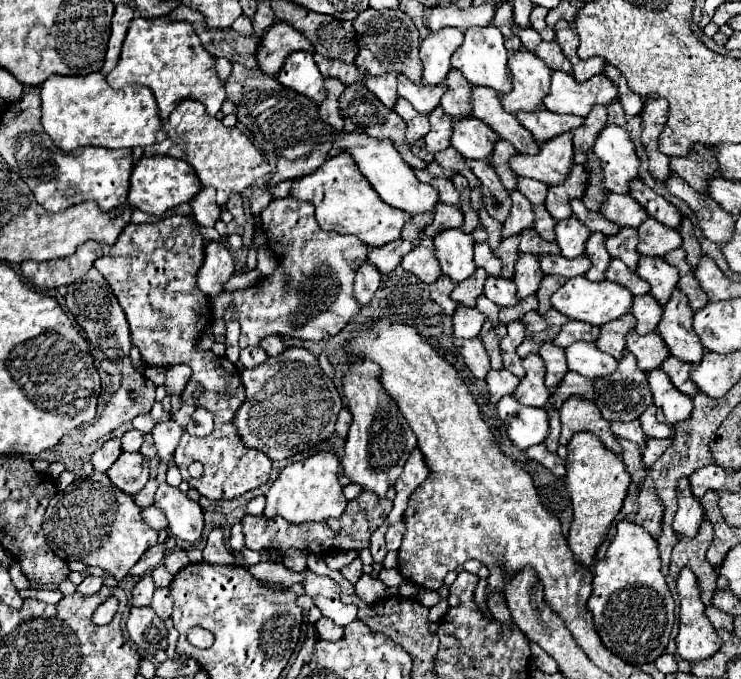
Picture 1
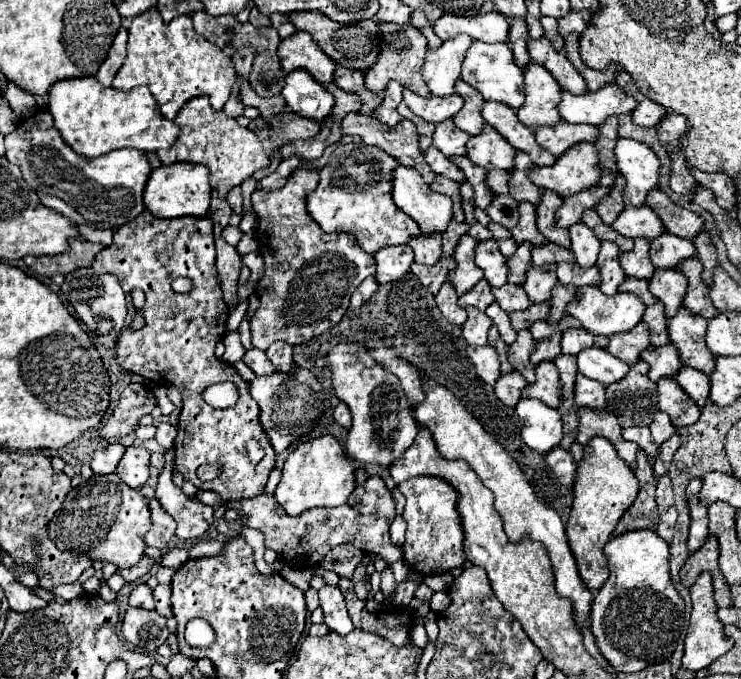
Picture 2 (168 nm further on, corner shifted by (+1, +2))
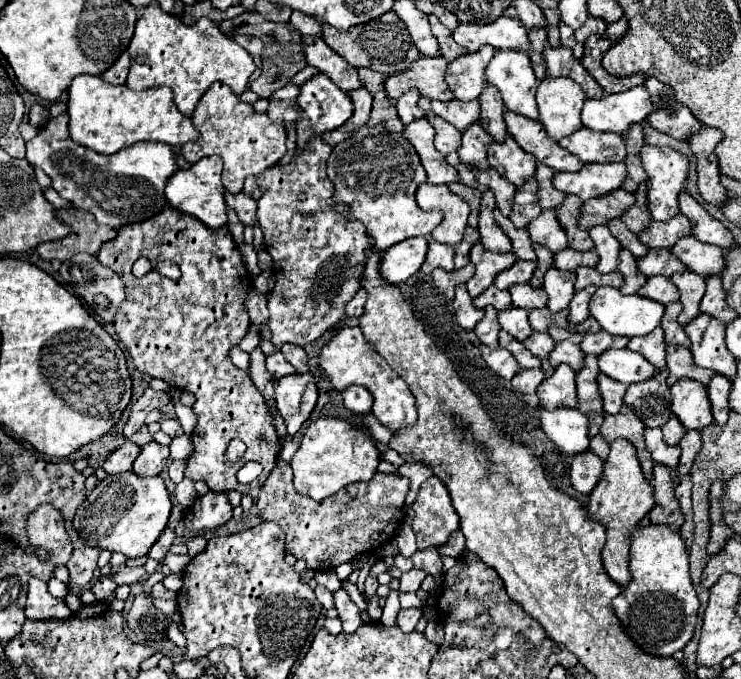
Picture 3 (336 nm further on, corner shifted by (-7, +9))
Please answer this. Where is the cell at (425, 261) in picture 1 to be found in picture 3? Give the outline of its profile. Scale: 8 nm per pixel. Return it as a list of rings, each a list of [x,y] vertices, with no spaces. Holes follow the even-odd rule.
[[[467,263],[465,267],[453,269],[453,271],[449,271],[449,273],[445,273],[443,269],[435,269],[435,271],[431,273],[431,277],[433,277],[435,285],[437,285],[449,299],[453,299],[455,287],[457,287],[459,283],[465,283],[473,273],[475,273],[475,271],[473,271],[473,263]]]

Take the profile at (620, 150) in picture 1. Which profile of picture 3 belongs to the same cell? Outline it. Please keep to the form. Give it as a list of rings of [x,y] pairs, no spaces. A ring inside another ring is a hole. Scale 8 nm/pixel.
[[[645,145],[639,157],[647,173],[647,201],[653,219],[665,221],[677,215],[677,195],[685,187],[689,159],[671,147],[653,145]]]

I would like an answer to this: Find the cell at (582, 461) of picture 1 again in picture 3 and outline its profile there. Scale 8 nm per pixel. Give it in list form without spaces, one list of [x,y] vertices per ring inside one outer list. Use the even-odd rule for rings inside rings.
[[[617,439],[611,443],[609,457],[603,463],[603,475],[595,489],[589,493],[587,501],[587,513],[589,519],[601,523],[607,531],[607,543],[603,547],[601,559],[607,575],[617,585],[627,585],[631,581],[629,577],[629,535],[637,527],[637,523],[649,513],[653,507],[653,485],[643,477],[641,465],[637,461],[637,451],[629,441]]]

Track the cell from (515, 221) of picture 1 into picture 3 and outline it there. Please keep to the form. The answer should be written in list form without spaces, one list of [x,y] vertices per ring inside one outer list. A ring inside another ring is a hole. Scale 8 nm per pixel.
[[[543,209],[541,215],[529,223],[527,233],[529,233],[529,237],[531,237],[533,243],[545,245],[553,253],[557,253],[557,251],[561,251],[561,249],[567,247],[565,231],[561,229],[555,213],[549,211],[549,209]]]

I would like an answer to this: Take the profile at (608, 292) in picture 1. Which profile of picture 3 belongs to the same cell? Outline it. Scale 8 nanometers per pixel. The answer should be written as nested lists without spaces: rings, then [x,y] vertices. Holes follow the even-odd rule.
[[[599,287],[595,291],[595,295],[591,297],[589,313],[591,313],[591,317],[595,317],[601,323],[601,327],[607,333],[635,337],[635,335],[651,333],[659,325],[663,313],[665,313],[665,307],[657,305],[657,301],[649,301],[645,297],[639,297],[639,295],[623,295],[615,287]]]

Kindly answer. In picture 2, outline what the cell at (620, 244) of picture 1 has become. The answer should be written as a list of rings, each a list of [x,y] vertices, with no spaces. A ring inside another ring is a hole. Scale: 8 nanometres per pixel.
[[[635,240],[635,248],[621,254],[621,268],[627,276],[649,280],[655,274],[655,266],[649,262],[649,240]]]

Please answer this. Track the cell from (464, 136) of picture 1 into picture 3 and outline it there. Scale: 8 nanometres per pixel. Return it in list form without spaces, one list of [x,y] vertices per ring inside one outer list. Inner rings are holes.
[[[507,135],[503,143],[491,141],[489,149],[493,151],[493,155],[487,157],[489,165],[513,185],[523,185],[523,181],[535,173],[535,157],[531,153],[525,153],[517,143],[513,143],[511,135]]]

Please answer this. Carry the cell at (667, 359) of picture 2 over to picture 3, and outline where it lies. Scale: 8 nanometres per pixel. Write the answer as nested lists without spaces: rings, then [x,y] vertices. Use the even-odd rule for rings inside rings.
[[[667,345],[667,369],[669,369],[667,385],[677,383],[679,379],[695,379],[695,381],[707,383],[713,377],[709,369],[701,369],[699,365],[693,365],[691,357],[693,355],[689,353],[687,347]]]

